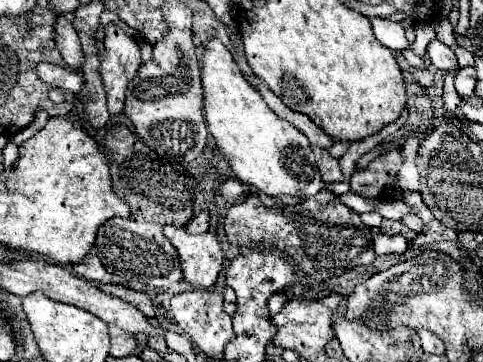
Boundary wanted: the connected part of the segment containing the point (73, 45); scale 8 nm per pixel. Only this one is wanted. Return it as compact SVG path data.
M58 16L56 20L56 46L70 68L80 70L84 66L84 52L80 46L80 38L64 16Z

